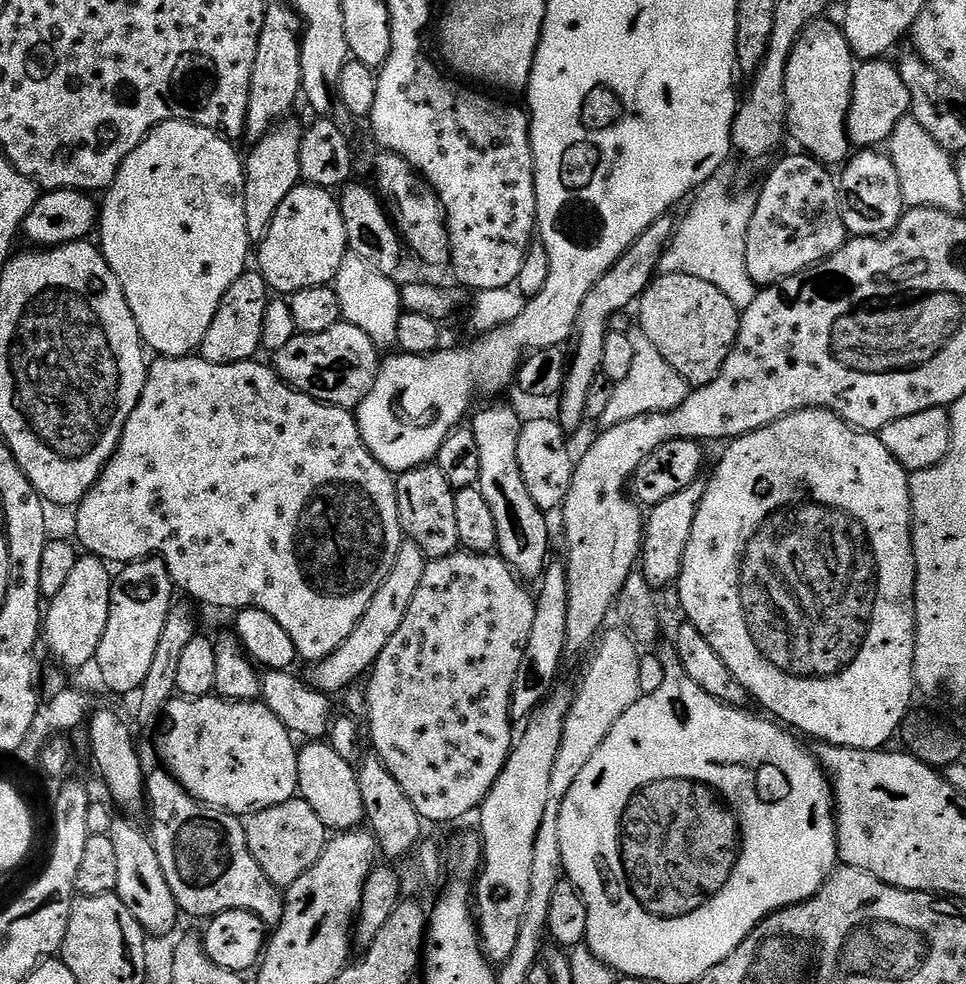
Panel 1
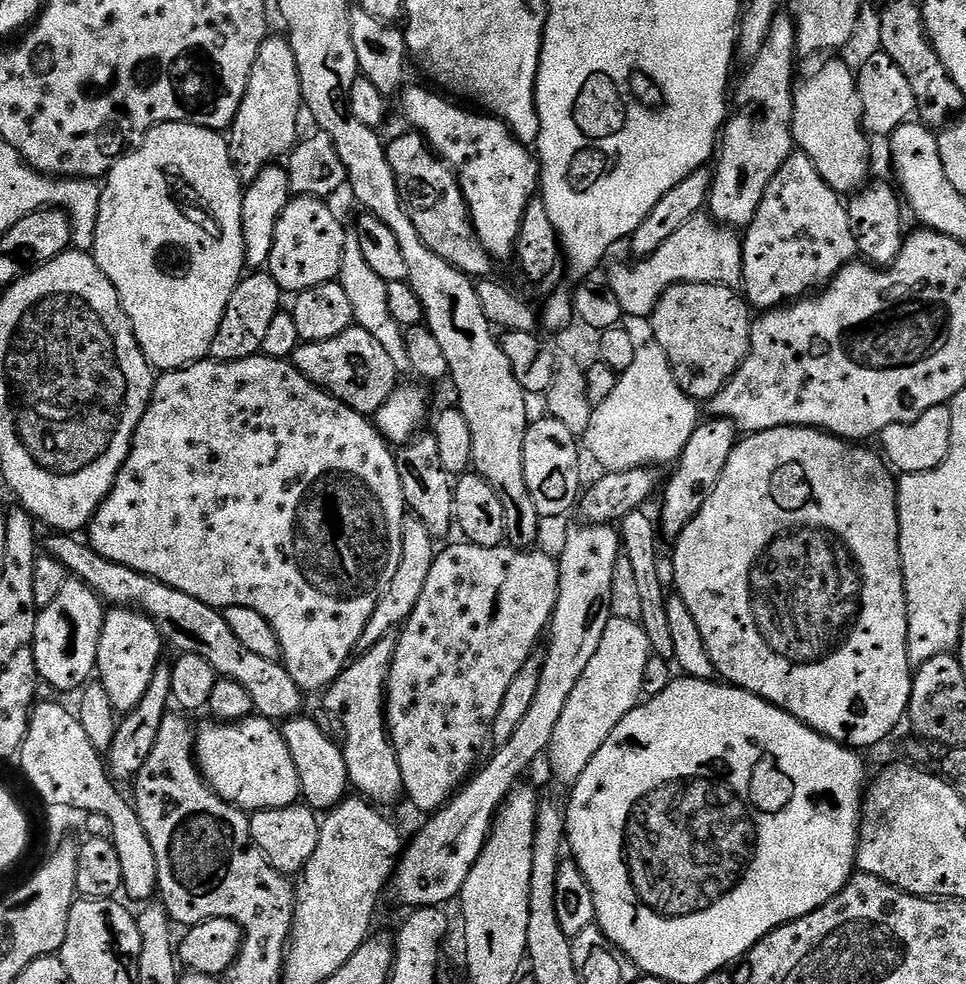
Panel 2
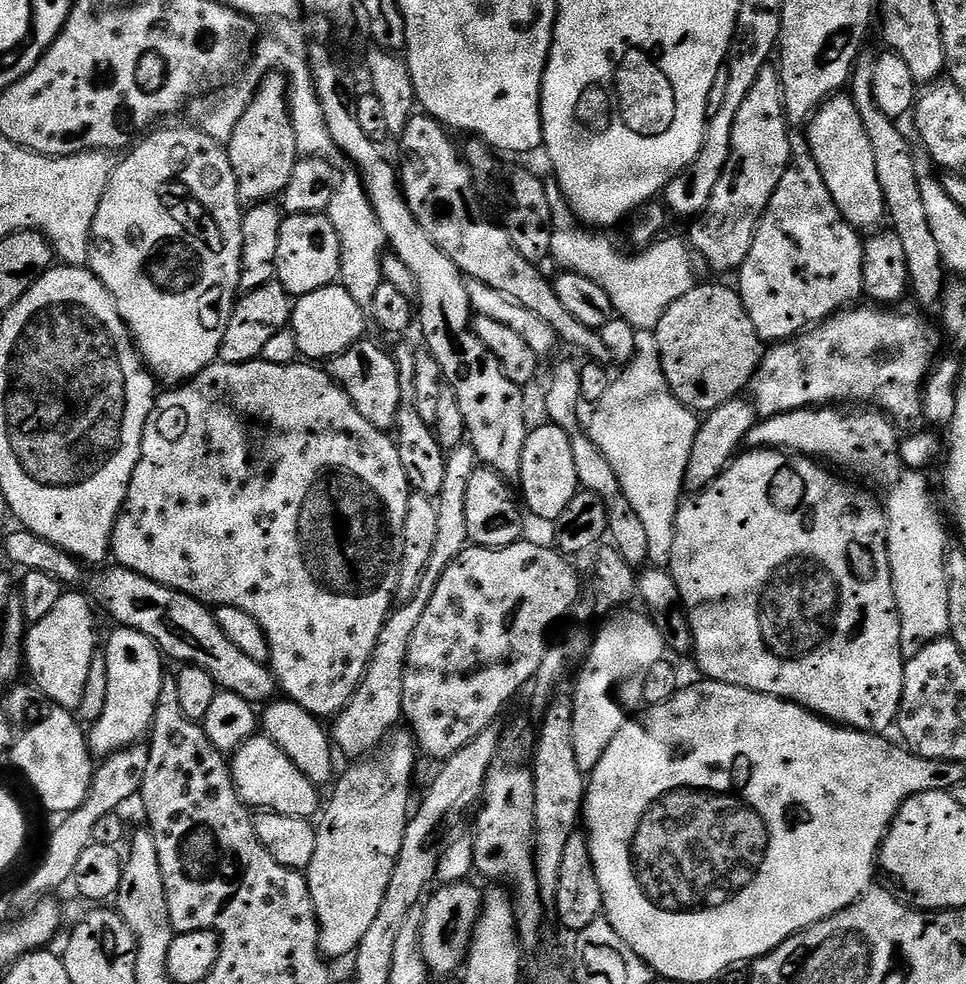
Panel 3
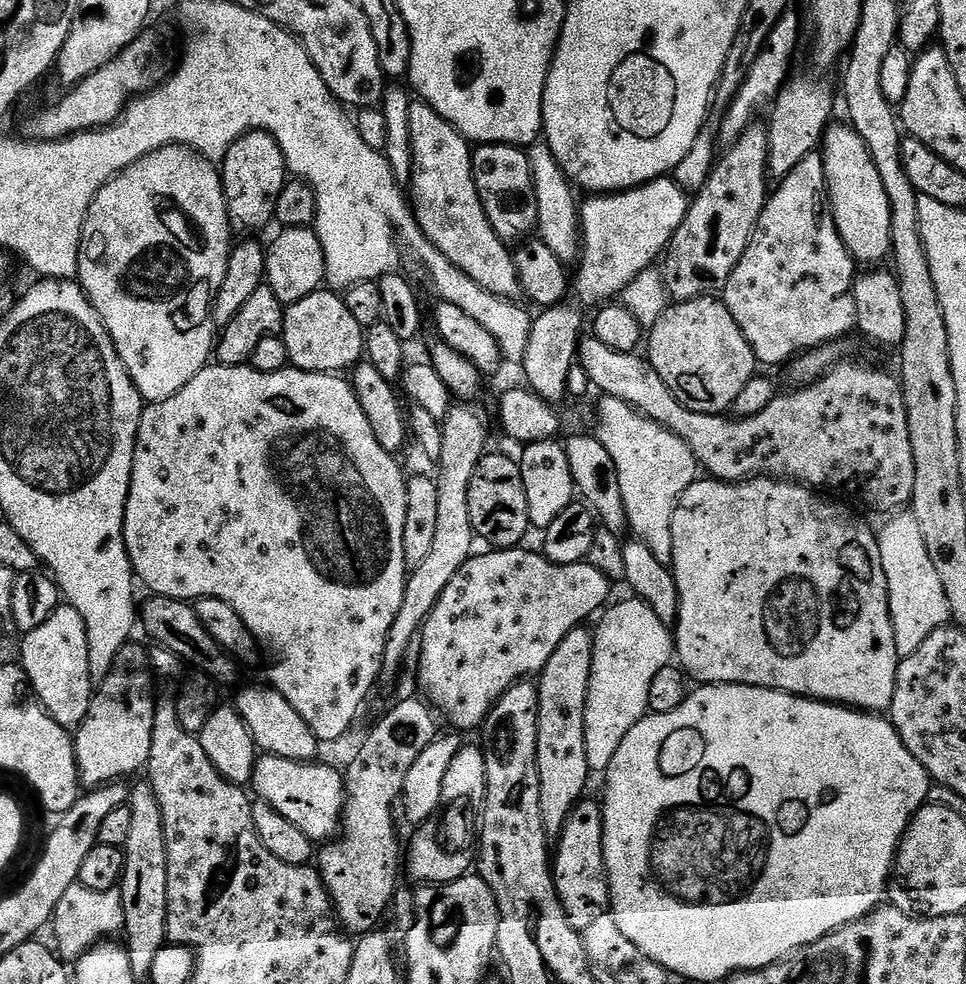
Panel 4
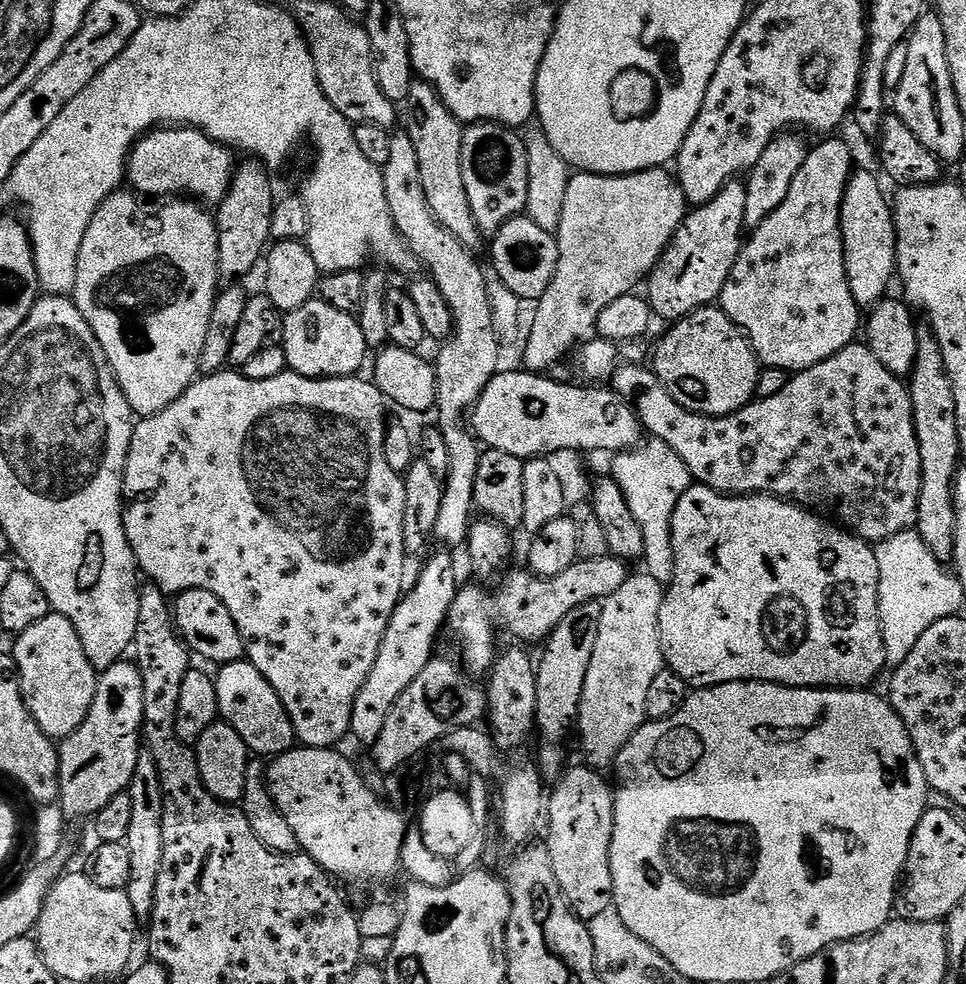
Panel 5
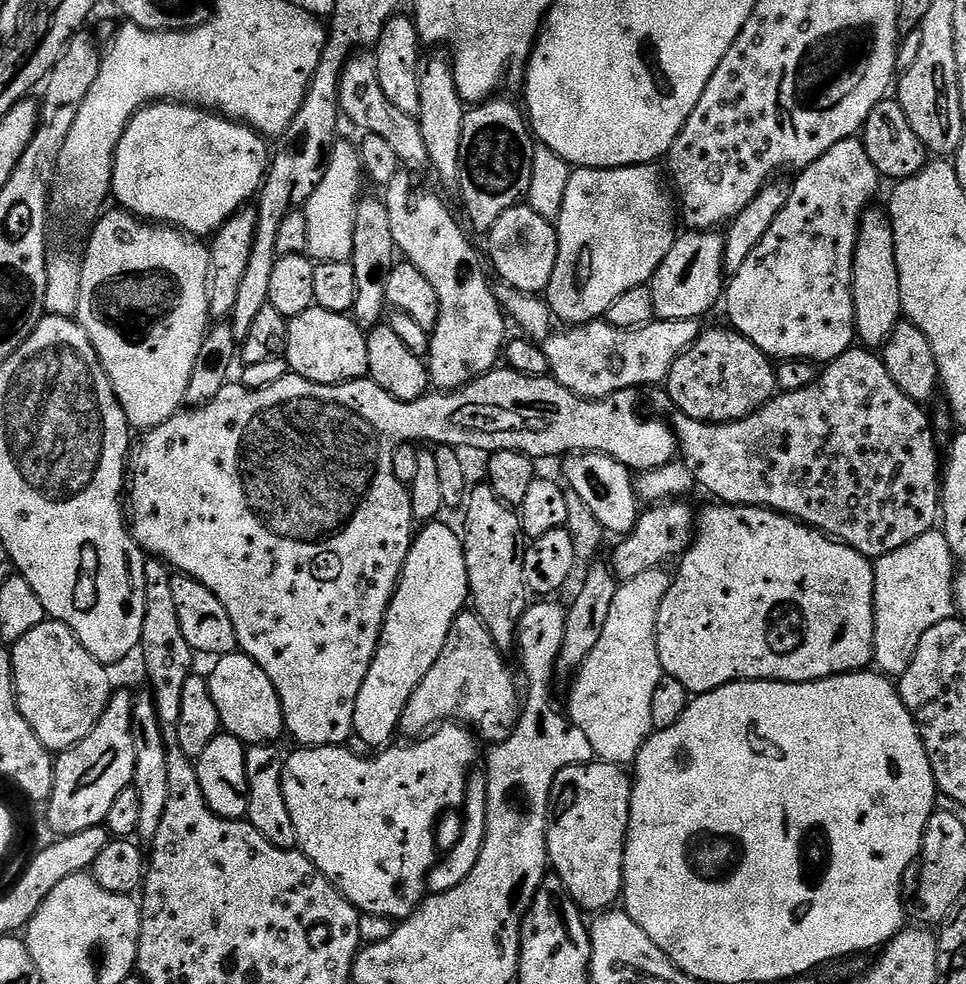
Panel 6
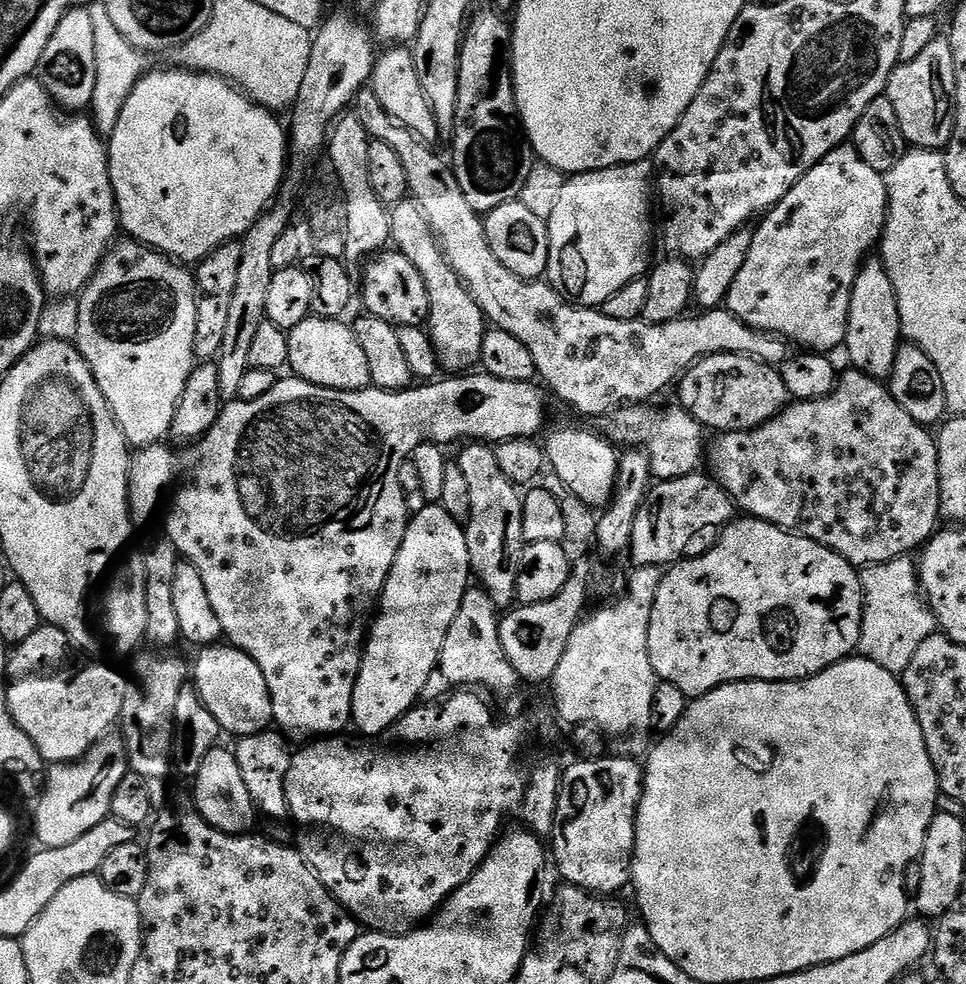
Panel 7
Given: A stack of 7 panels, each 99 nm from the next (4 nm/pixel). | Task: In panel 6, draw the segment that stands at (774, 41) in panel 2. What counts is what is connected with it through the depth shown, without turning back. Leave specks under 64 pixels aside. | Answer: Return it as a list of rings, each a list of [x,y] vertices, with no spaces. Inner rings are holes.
[[[709,230],[698,232],[685,231],[677,235],[674,246],[670,246],[670,254],[662,258],[658,270],[650,281],[652,297],[654,298],[654,317],[658,320],[700,320],[711,310],[717,307],[726,287],[726,273],[724,271],[724,238],[719,231]]]

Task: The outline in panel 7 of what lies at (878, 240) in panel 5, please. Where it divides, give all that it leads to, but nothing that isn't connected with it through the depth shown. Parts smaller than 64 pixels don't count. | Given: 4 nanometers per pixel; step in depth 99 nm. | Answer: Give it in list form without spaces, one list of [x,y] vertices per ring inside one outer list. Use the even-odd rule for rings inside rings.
[[[869,258],[861,266],[858,278],[854,282],[854,290],[850,296],[850,318],[843,347],[848,348],[848,356],[852,359],[851,367],[855,371],[873,376],[875,380],[884,380],[891,377],[901,343],[900,315],[894,282],[890,282],[890,274],[886,274],[883,260]]]

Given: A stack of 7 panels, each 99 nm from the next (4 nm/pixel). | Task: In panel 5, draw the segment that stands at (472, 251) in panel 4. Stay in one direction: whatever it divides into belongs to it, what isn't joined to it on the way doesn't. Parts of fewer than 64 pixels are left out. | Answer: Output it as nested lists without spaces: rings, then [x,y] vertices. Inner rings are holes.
[[[416,82],[407,98],[408,125],[406,131],[410,142],[414,142],[414,151],[418,154],[418,167],[422,170],[422,190],[426,190],[426,202],[434,210],[434,218],[458,242],[467,248],[479,249],[482,233],[474,222],[474,210],[470,210],[470,198],[466,198],[466,185],[462,182],[462,138],[464,128],[451,110],[442,102],[442,98],[432,85]]]

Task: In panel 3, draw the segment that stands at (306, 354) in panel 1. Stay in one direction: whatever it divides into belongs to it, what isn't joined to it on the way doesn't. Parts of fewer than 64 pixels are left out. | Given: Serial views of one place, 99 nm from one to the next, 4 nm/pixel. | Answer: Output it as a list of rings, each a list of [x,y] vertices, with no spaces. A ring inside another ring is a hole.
[[[371,339],[359,340],[354,346],[350,346],[342,354],[338,354],[330,362],[330,375],[339,384],[341,390],[354,402],[358,414],[366,418],[375,428],[392,430],[396,426],[396,415],[400,405],[400,375],[396,369],[396,361],[391,355],[388,356],[376,344],[371,344]]]

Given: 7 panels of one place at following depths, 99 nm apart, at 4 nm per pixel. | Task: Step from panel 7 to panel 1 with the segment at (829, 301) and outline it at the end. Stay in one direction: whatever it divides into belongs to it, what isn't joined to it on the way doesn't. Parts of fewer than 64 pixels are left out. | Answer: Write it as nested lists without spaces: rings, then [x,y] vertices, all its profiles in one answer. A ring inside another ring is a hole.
[[[807,154],[788,156],[772,168],[772,173],[758,188],[754,218],[750,218],[750,230],[746,238],[746,266],[752,281],[757,286],[776,284],[779,280],[790,278],[794,274],[812,268],[828,260],[850,239],[846,226],[842,222],[840,203],[838,202],[838,180],[827,167]]]

